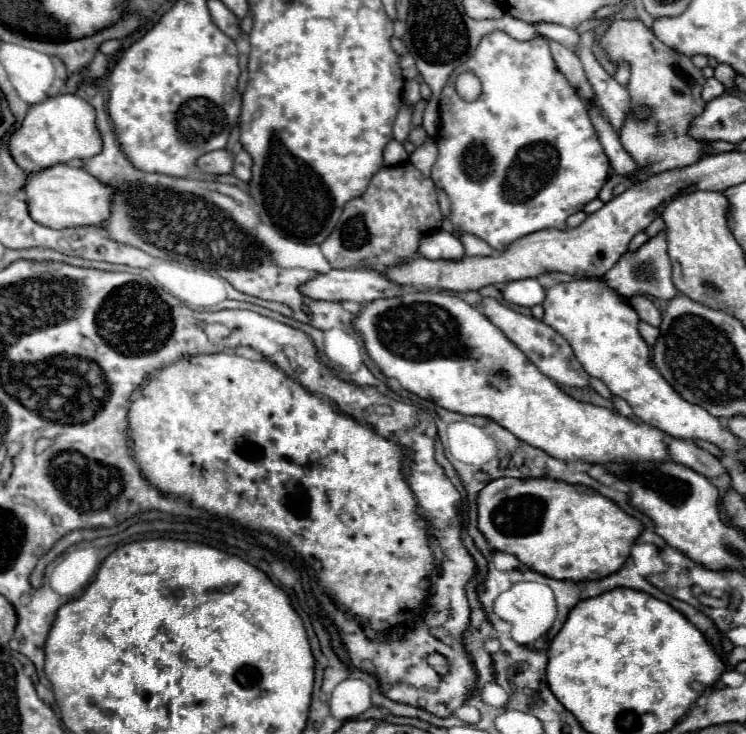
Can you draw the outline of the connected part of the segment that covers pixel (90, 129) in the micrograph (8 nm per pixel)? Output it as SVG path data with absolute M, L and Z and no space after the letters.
M58 94L34 104L26 114L24 126L10 136L10 152L28 174L72 160L86 160L100 154L100 150L102 138L96 130L96 110L76 94Z

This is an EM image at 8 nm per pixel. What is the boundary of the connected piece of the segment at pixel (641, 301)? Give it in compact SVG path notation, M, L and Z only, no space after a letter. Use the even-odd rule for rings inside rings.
M634 296L634 298L630 300L630 304L632 304L632 308L636 310L636 314L640 316L640 320L644 320L644 322L648 322L648 324L652 324L652 326L660 326L662 316L660 316L658 308L656 308L648 298L644 298L644 296Z

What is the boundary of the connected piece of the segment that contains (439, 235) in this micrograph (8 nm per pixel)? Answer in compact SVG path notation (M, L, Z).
M434 230L426 234L420 240L420 254L428 260L452 260L452 262L466 256L462 242L446 230Z

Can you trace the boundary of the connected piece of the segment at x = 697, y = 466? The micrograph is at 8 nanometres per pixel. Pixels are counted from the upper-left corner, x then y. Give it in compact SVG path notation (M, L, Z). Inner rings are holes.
M670 440L668 446L670 446L670 456L672 456L674 462L692 468L698 474L704 474L708 480L726 474L726 468L722 466L722 462L716 456L712 456L710 452L694 446L692 442Z

